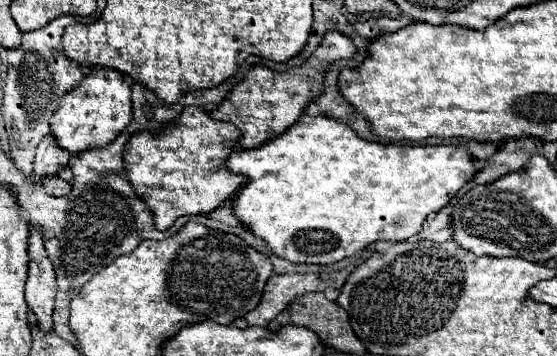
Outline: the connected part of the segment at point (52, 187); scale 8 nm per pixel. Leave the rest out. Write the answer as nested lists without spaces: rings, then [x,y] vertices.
[[[48,179],[48,183],[44,183],[44,189],[46,189],[46,193],[50,193],[54,197],[62,197],[62,195],[70,193],[72,187],[64,179]]]

